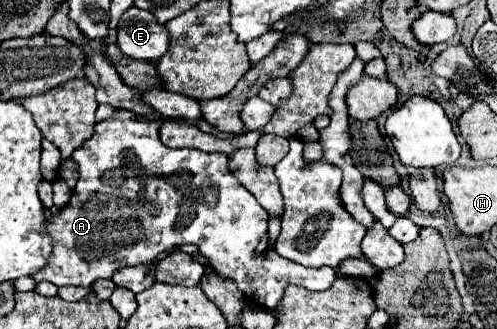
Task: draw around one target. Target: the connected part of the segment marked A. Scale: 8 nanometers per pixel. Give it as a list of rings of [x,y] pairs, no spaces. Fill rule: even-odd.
[[[118,108],[112,118],[96,124],[94,136],[76,148],[70,158],[78,164],[80,178],[72,192],[72,200],[58,214],[48,218],[48,234],[52,236],[54,250],[48,266],[40,270],[40,274],[34,274],[36,282],[46,280],[56,286],[92,286],[98,278],[112,278],[112,274],[124,266],[152,264],[158,254],[182,244],[194,244],[216,274],[236,281],[247,299],[268,310],[278,308],[284,290],[290,284],[306,290],[326,290],[336,280],[336,270],[329,266],[306,268],[281,257],[274,249],[256,255],[254,250],[260,242],[260,232],[268,230],[268,212],[244,186],[240,186],[240,182],[236,182],[236,178],[232,178],[232,174],[228,174],[228,158],[224,154],[164,146],[156,134],[156,120],[144,122],[138,114]]]

